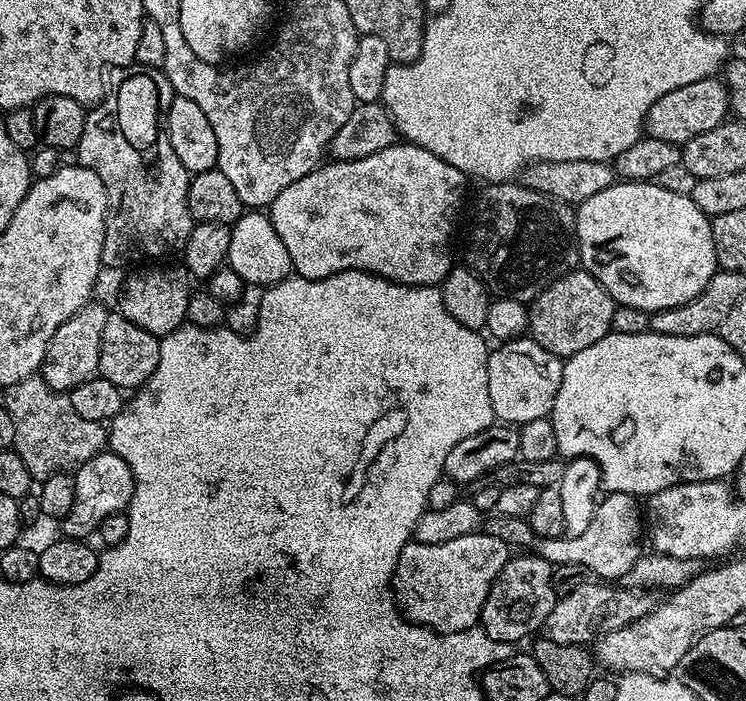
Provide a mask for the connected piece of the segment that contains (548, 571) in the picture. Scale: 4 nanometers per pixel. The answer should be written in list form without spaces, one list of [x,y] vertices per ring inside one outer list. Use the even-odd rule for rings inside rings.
[[[516,554],[502,566],[496,580],[486,594],[486,602],[480,611],[479,627],[490,638],[515,645],[516,640],[524,640],[531,632],[539,633],[546,622],[546,614],[554,610],[558,591],[552,585],[553,565],[543,555]]]

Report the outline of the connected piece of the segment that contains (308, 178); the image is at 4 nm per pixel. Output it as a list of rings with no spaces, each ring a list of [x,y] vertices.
[[[397,142],[386,150],[370,154],[370,158],[321,163],[310,174],[298,178],[298,182],[290,182],[290,186],[286,186],[286,190],[282,190],[278,198],[274,198],[274,202],[270,205],[270,219],[274,230],[278,232],[278,238],[282,238],[282,246],[286,246],[286,254],[290,254],[292,270],[297,276],[305,276],[308,280],[321,280],[346,270],[359,270],[359,272],[373,272],[376,276],[392,280],[396,284],[408,284],[411,288],[431,288],[443,284],[454,267],[452,231],[456,228],[456,215],[459,214],[460,203],[464,200],[464,183],[466,177],[463,172],[450,166],[442,158],[430,154],[430,150],[419,148],[416,144]]]

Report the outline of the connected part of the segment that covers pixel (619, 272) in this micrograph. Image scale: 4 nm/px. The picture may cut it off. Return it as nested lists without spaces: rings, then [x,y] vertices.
[[[617,182],[611,184],[602,194],[594,194],[594,198],[586,198],[575,209],[576,214],[576,244],[580,247],[580,264],[583,271],[588,272],[600,285],[609,292],[617,305],[625,304],[634,306],[638,310],[649,314],[669,308],[670,306],[682,306],[690,302],[710,282],[712,275],[718,271],[716,263],[716,251],[714,250],[714,238],[712,237],[712,222],[705,216],[698,206],[694,206],[691,195],[680,192],[671,192],[668,188],[663,188],[660,182]]]

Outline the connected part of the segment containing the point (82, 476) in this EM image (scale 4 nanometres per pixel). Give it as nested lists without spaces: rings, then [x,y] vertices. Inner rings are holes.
[[[101,450],[94,458],[90,458],[81,468],[75,469],[74,506],[62,517],[63,535],[69,540],[84,540],[95,533],[100,523],[110,514],[124,512],[134,494],[134,478],[130,474],[130,466],[118,458],[111,450]]]

